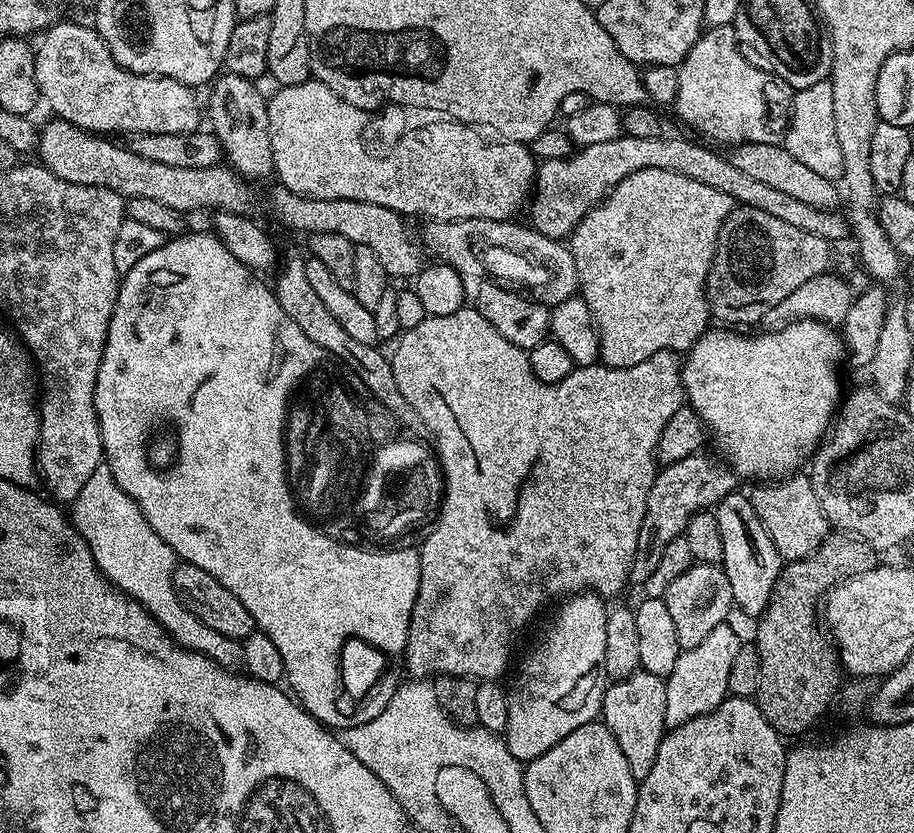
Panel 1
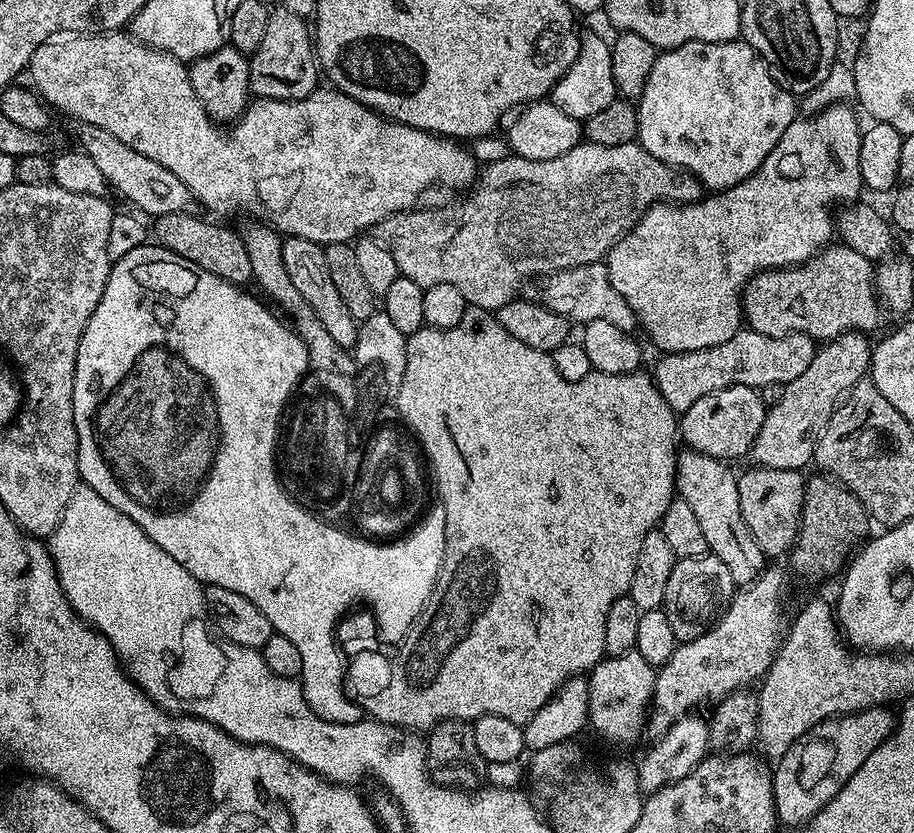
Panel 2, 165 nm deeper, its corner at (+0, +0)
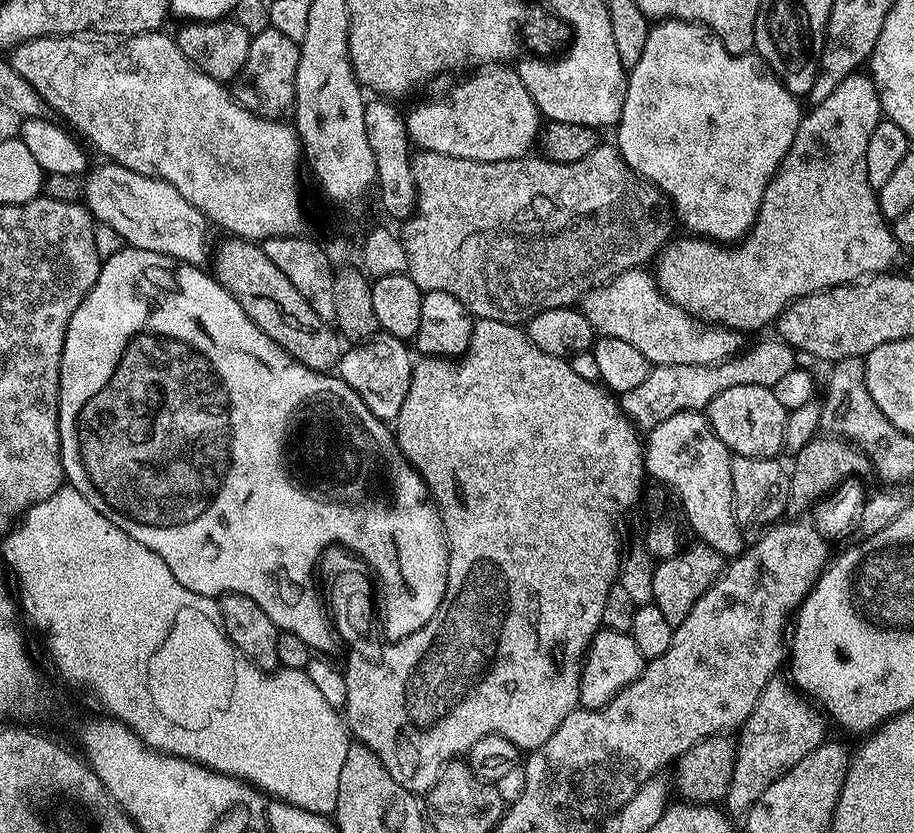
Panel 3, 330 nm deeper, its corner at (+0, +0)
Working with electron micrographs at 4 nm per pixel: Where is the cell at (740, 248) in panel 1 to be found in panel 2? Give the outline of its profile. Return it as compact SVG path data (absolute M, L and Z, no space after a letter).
M843 242L833 243L795 268L769 268L766 272L759 272L744 287L742 303L744 320L751 331L774 338L804 332L817 342L827 342L847 332L872 334L880 324L882 313L882 305L876 295L873 261L858 254L858 250L847 248Z

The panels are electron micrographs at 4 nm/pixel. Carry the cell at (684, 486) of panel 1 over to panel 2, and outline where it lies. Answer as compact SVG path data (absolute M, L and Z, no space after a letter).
M847 332L838 338L827 341L817 351L814 362L806 366L806 371L798 374L788 384L785 384L785 394L777 400L776 404L768 408L766 418L762 422L762 430L758 430L758 438L754 438L750 459L753 465L762 468L773 468L774 470L794 470L799 472L807 469L807 464L813 463L816 447L830 422L830 418L836 413L836 406L847 396L859 380L865 379L869 375L872 367L872 349L873 345L868 344L869 337L863 332Z

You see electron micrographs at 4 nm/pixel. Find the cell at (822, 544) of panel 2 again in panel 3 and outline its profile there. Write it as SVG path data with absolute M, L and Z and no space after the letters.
M817 434L813 440L806 442L802 450L794 453L793 464L790 464L788 478L788 512L804 514L818 500L827 496L839 487L844 480L852 477L863 477L863 472L873 471L872 460L868 453L857 443L837 434Z

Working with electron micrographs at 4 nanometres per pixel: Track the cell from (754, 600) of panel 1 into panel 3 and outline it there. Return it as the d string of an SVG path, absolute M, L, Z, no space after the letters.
M679 412L666 422L654 426L646 436L644 444L644 471L653 481L667 486L673 493L680 495L680 504L684 507L684 516L688 524L697 532L703 543L709 544L718 554L725 558L735 558L746 547L746 533L736 520L736 505L732 503L732 479L730 478L730 466L733 453L714 434L707 415L699 412Z

